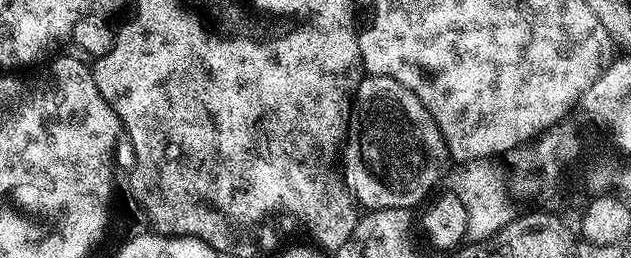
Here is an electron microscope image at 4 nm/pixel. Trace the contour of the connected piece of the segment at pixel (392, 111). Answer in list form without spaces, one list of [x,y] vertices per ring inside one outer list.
[[[368,75],[361,80],[356,88],[356,97],[352,100],[348,135],[342,146],[342,172],[348,190],[365,210],[411,210],[411,205],[418,204],[439,181],[441,184],[449,161],[442,131],[436,126],[430,111],[426,111],[418,95],[414,95],[414,91],[402,87],[402,83],[389,77]]]

